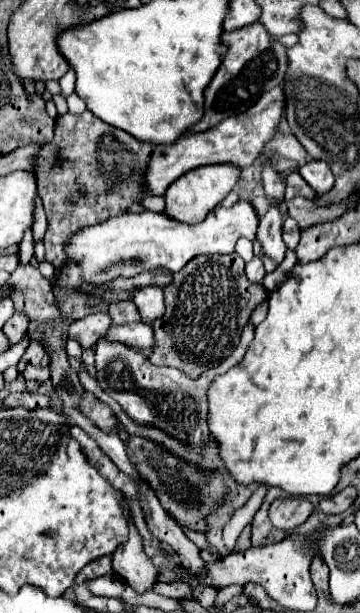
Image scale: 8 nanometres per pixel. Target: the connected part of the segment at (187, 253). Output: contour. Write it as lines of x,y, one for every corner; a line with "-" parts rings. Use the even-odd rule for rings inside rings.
239,201
231,209
219,205
199,225
185,225
165,217
163,213
149,211
109,217
77,231
65,241
67,261
59,269
53,285
61,289
79,289
83,283
103,285
117,277
135,277
141,271
151,271
157,267
175,273
197,255
233,253
239,237
253,241
257,233
257,221
259,217
247,201

